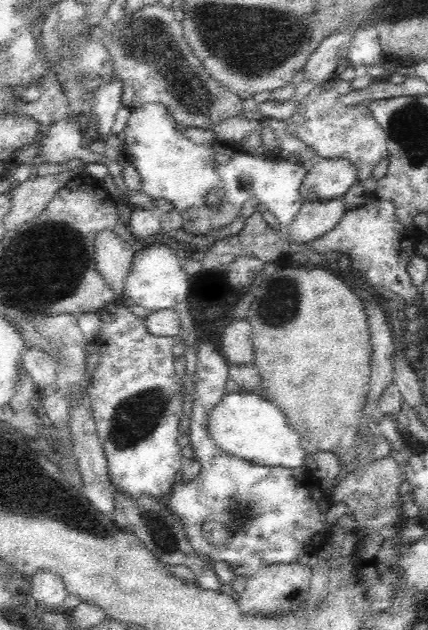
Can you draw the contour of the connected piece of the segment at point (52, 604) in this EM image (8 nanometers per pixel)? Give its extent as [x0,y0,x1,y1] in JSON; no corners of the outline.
[29,570,68,608]

